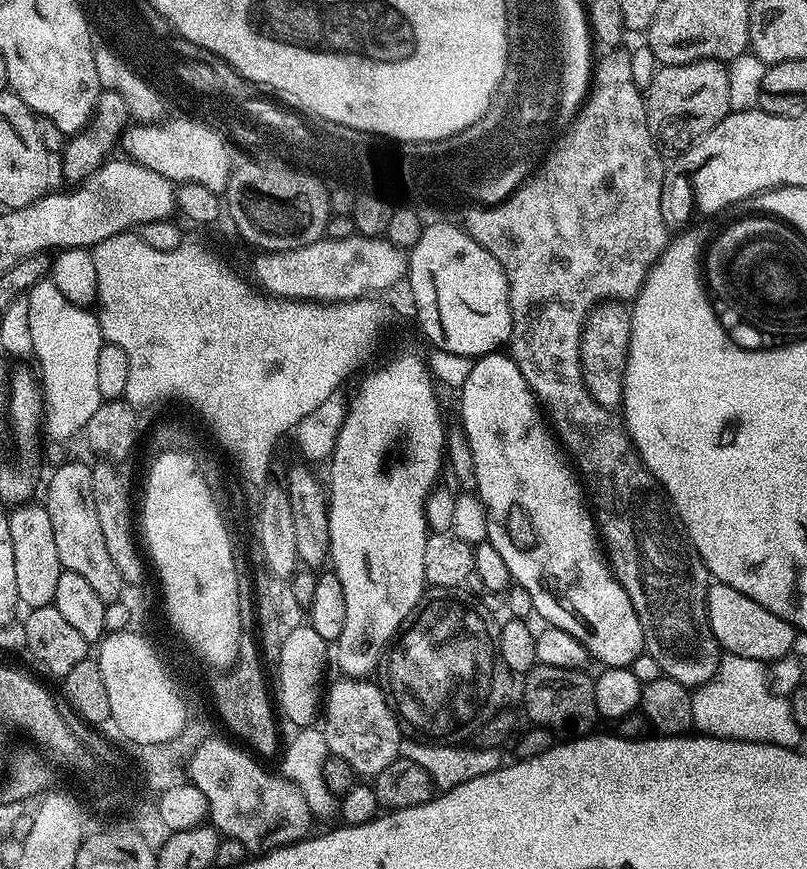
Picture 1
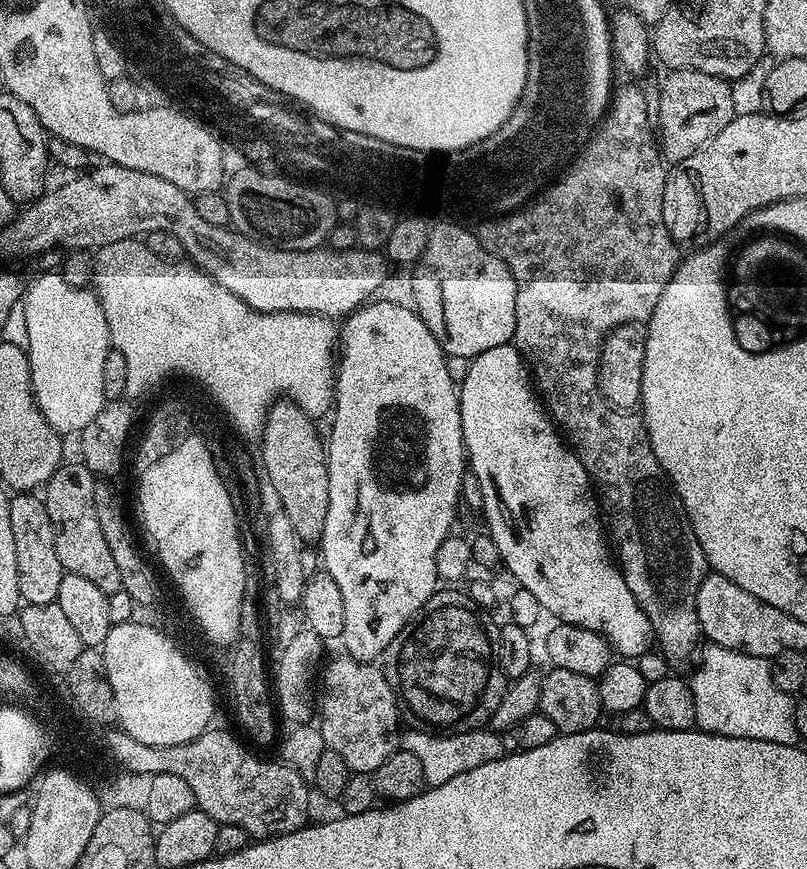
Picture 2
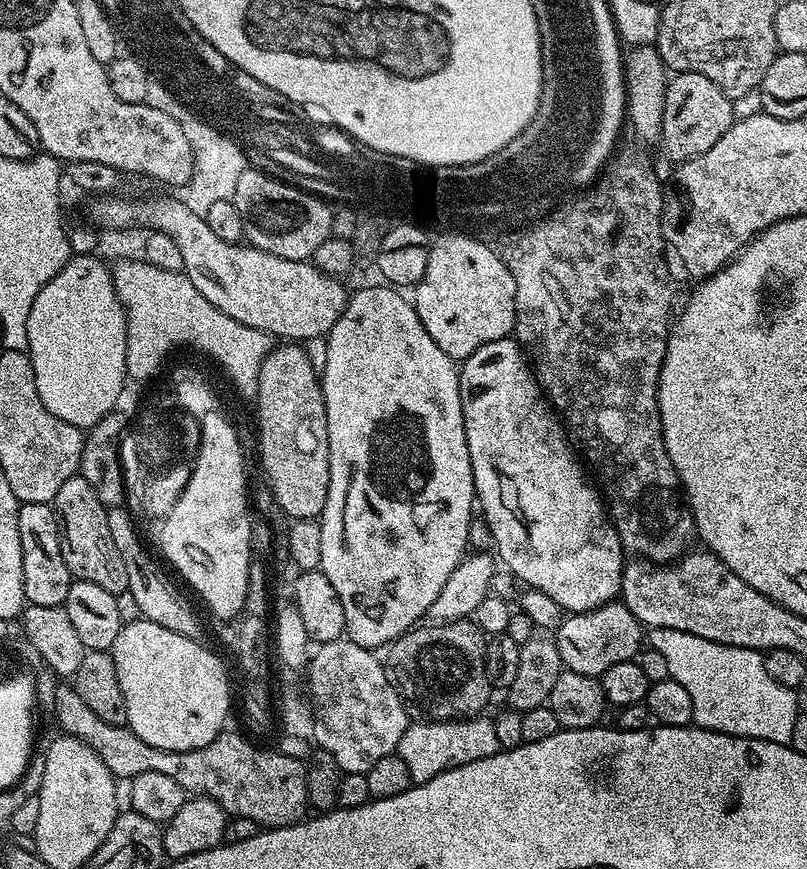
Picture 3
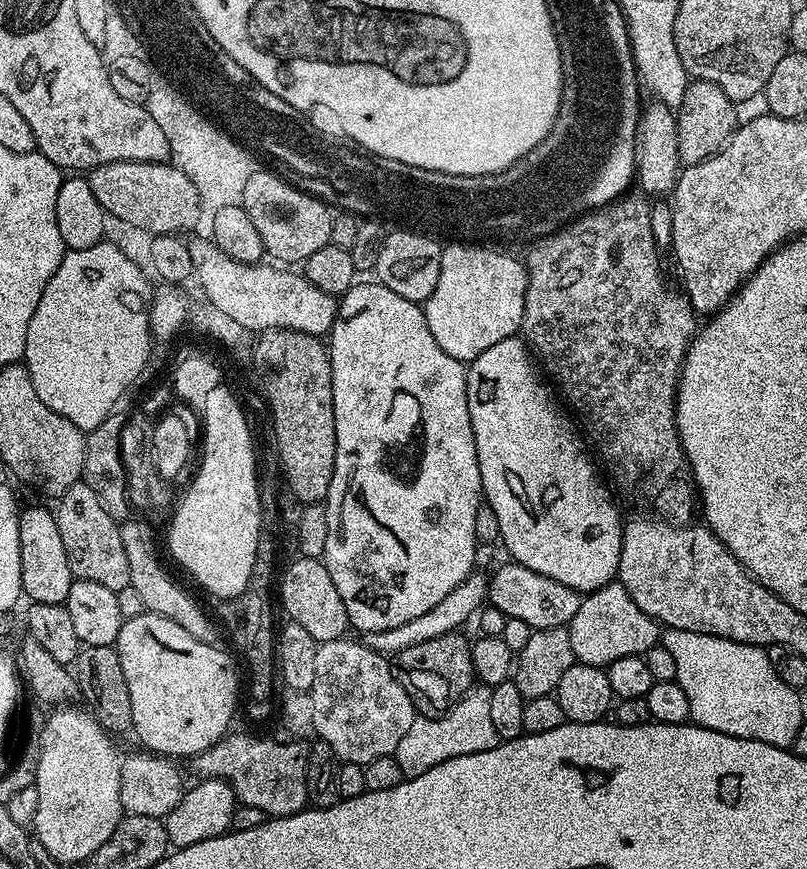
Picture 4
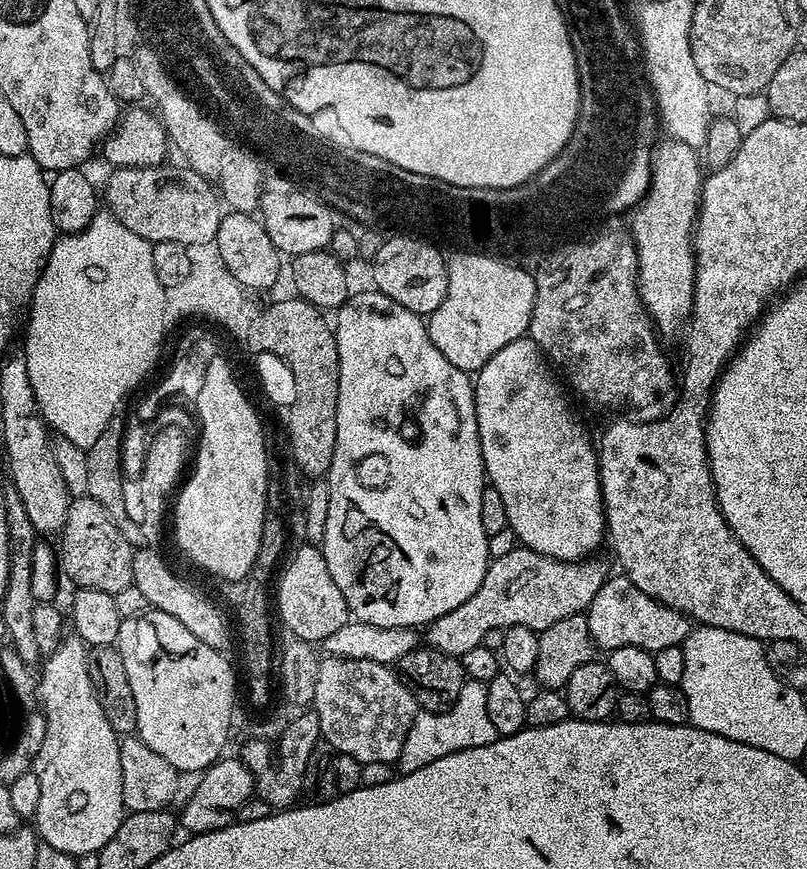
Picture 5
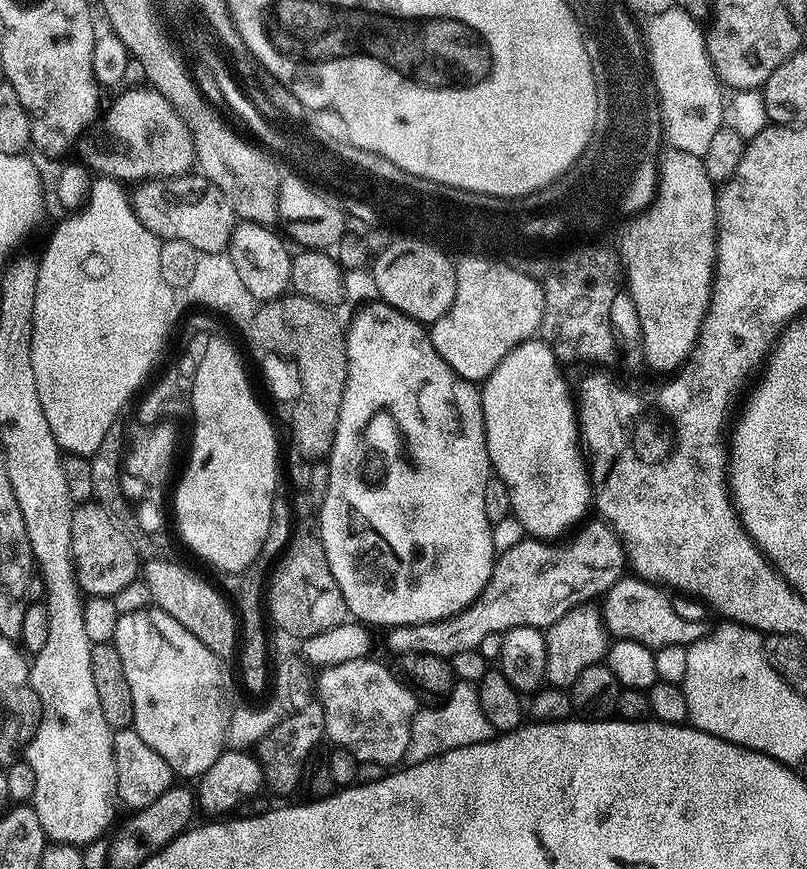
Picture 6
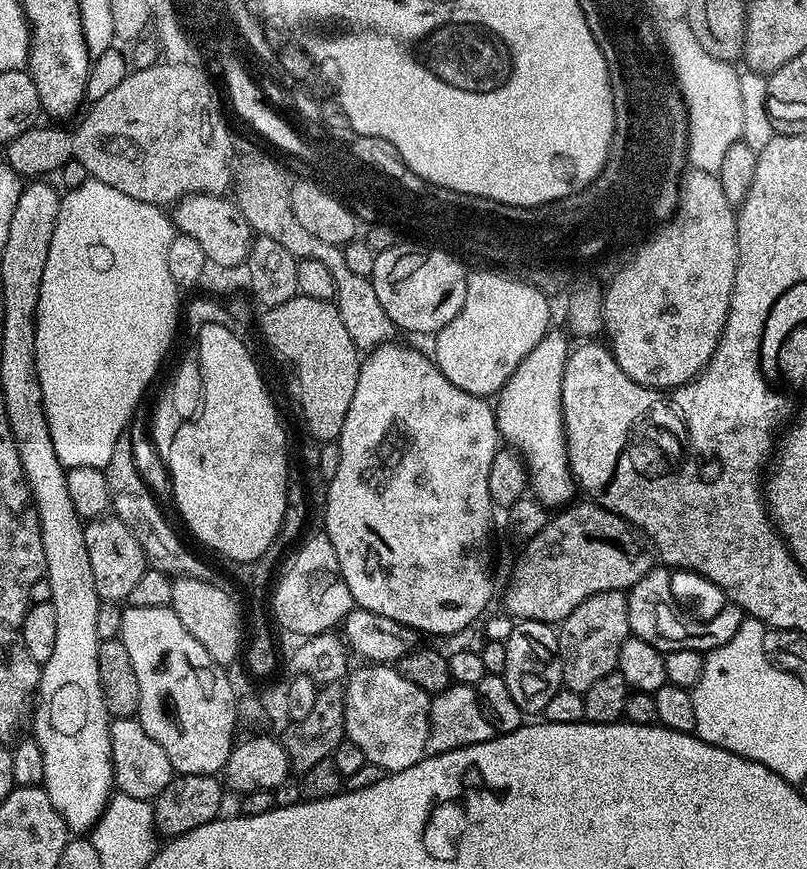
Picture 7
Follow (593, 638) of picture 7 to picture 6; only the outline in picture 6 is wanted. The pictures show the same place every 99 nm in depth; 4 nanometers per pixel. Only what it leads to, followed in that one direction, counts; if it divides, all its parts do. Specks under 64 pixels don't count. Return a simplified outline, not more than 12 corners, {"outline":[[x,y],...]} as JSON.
{"outline":[[579,604],[544,632],[546,680],[571,689],[608,655],[604,613]]}

